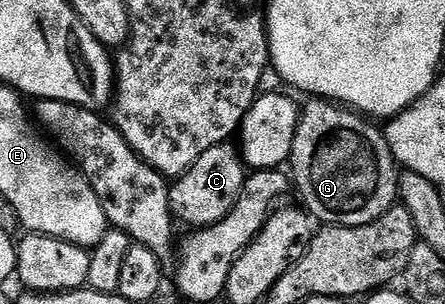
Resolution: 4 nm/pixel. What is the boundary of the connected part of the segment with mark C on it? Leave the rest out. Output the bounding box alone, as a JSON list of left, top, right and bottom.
[170,143,248,230]

